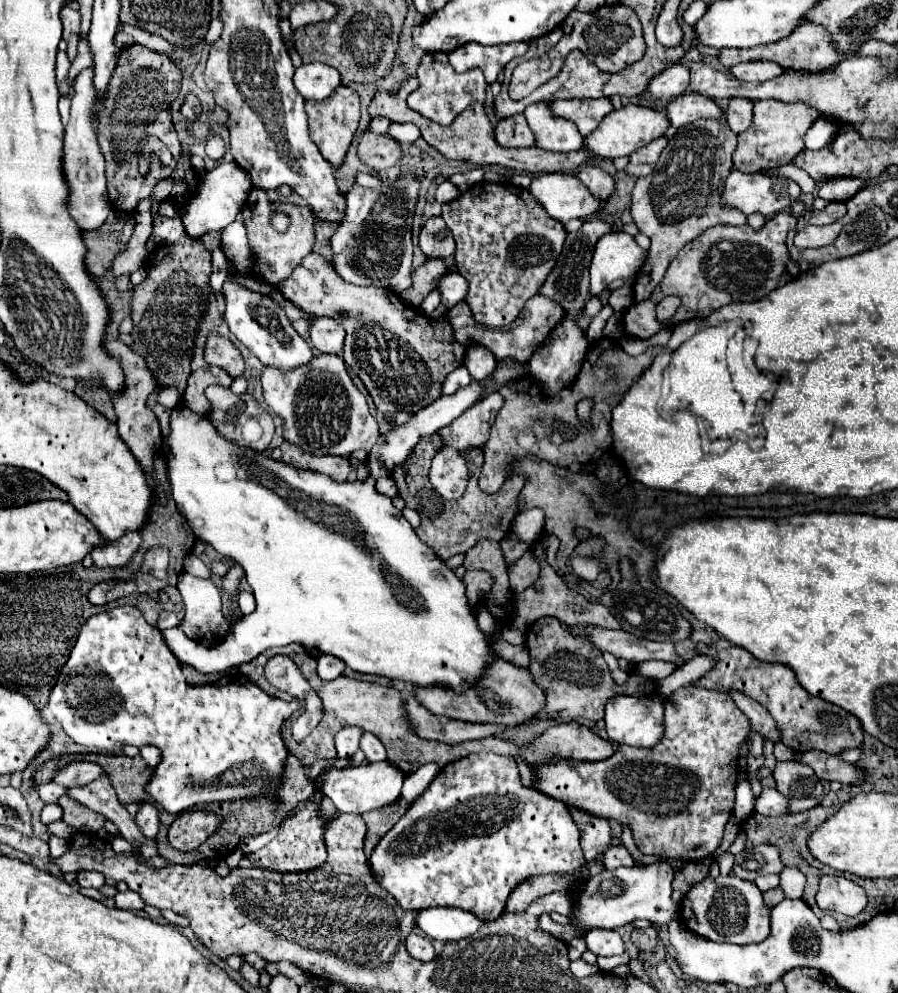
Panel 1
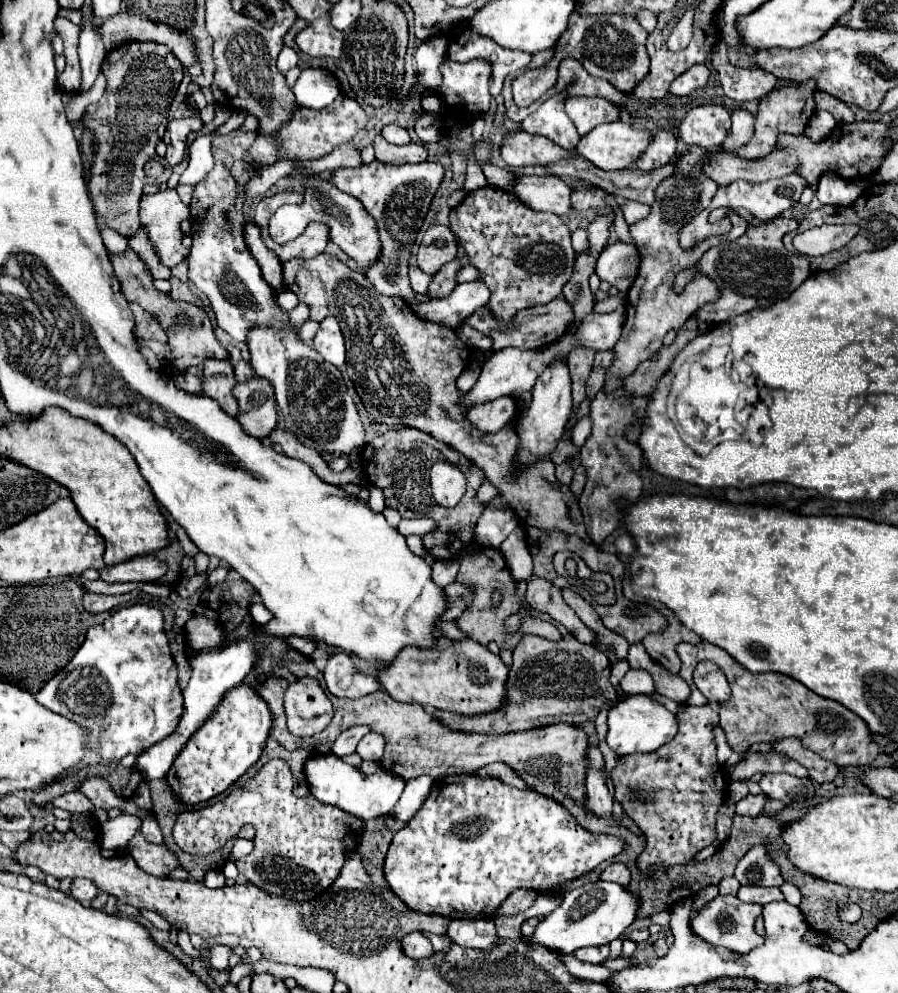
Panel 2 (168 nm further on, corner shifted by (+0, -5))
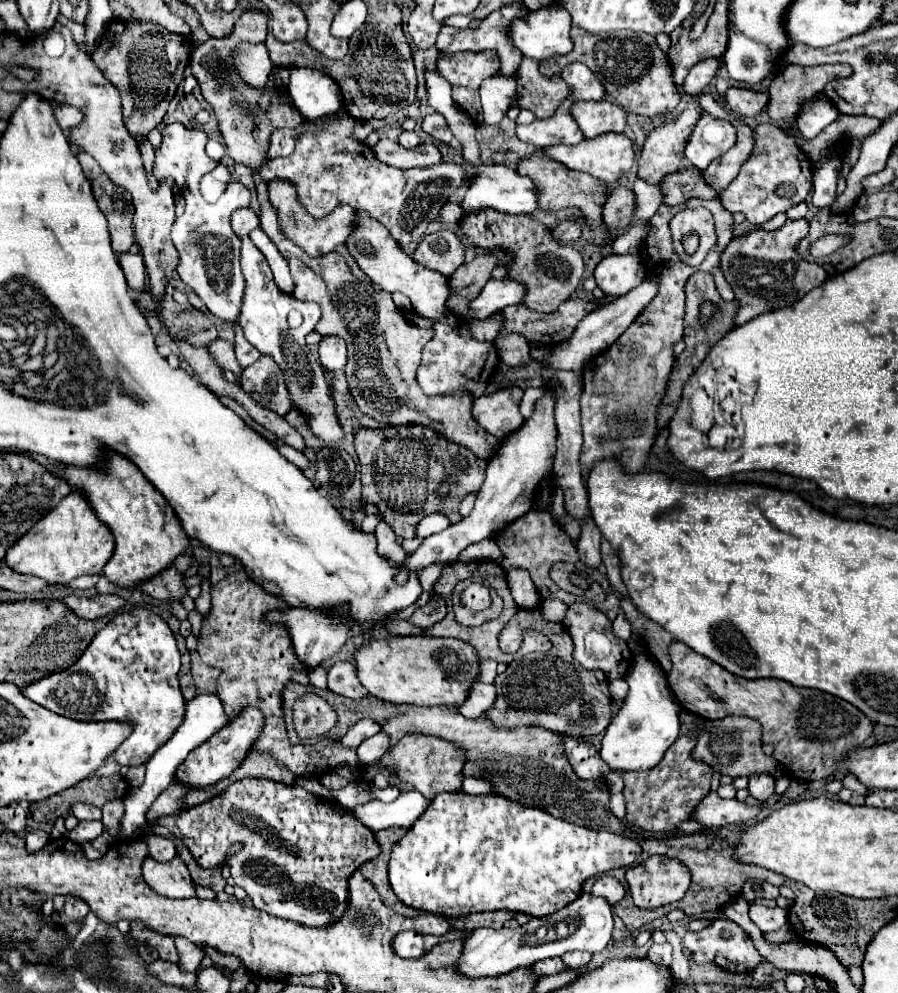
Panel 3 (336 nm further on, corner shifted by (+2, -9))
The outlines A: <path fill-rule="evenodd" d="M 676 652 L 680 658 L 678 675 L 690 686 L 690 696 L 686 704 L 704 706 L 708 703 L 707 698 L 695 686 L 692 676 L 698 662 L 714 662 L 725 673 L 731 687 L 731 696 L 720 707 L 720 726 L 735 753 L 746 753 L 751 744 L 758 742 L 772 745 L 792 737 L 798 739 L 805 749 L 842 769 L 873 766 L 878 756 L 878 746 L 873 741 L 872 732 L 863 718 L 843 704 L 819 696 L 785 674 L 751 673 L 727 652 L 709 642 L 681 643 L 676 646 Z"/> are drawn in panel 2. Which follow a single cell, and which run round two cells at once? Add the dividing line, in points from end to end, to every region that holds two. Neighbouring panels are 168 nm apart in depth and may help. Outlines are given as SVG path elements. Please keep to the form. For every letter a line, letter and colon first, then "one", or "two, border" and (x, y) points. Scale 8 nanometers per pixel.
A: one

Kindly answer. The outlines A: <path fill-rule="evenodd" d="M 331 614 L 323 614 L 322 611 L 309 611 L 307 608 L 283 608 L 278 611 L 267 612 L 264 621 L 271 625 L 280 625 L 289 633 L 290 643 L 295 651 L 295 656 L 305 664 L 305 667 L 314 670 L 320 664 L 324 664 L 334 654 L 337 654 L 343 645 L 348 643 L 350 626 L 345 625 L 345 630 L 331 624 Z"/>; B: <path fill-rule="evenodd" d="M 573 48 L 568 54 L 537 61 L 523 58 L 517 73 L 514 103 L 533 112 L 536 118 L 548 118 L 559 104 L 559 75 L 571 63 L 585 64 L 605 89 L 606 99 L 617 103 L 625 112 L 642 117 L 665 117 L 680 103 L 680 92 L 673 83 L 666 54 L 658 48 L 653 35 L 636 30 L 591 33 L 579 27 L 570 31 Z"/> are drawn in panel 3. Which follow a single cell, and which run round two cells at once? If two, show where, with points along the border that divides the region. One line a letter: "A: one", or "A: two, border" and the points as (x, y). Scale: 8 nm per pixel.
A: one
B: two, border (538, 61), (537, 68), (540, 73), (546, 76), (558, 75)

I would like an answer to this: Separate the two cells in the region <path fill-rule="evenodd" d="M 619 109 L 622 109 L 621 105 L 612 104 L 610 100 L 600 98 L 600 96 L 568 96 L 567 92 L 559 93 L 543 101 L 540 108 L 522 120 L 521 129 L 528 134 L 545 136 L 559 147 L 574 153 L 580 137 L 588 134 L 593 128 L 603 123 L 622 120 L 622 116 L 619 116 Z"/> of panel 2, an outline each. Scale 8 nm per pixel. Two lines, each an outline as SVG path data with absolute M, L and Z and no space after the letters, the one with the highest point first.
M568 93L551 96L540 104L540 108L521 121L521 129L528 134L545 136L559 147L574 153L580 136L577 127L565 111Z
M568 96L565 102L567 116L577 127L580 137L600 124L622 120L619 109L622 109L621 105L612 104L600 96Z

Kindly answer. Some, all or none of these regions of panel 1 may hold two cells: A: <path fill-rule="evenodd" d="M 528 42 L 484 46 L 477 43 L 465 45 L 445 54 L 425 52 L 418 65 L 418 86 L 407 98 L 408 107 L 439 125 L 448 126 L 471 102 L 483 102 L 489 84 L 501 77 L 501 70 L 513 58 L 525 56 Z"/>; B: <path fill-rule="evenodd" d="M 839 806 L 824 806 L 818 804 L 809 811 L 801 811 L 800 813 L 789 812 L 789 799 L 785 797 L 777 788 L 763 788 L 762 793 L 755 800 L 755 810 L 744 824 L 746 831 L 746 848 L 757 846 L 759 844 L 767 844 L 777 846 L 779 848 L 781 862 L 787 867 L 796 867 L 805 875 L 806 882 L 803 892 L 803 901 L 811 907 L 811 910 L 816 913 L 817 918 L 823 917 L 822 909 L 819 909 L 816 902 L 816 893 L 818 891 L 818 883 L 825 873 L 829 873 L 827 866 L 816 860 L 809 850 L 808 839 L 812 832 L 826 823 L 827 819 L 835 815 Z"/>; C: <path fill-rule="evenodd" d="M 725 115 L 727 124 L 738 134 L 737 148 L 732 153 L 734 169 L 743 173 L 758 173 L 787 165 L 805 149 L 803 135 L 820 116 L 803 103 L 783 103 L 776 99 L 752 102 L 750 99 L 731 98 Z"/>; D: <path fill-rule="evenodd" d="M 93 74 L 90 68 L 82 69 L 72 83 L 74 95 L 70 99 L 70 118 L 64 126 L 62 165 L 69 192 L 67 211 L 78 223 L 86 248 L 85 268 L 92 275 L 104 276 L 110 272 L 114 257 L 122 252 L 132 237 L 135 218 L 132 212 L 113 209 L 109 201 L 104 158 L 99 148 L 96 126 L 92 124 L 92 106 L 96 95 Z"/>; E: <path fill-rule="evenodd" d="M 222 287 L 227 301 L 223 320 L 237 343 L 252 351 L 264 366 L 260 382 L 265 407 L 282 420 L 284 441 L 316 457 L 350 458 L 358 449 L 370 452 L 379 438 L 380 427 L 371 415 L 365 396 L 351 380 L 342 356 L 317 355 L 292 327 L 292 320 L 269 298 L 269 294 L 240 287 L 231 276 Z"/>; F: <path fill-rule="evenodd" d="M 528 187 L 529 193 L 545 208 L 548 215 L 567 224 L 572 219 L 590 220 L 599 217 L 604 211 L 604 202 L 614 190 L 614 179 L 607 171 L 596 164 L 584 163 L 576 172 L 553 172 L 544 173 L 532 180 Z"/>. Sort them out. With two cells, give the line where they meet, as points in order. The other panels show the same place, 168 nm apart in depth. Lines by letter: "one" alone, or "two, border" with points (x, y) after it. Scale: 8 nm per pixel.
A: two, border (448, 54), (448, 62), (458, 72), (477, 68), (488, 84)
B: two, border (754, 812), (769, 816), (783, 816), (789, 813)
C: two, border (754, 102), (751, 122), (738, 134)
D: two, border (112, 208), (100, 226), (93, 229), (80, 230)
E: two, border (317, 355), (309, 362), (293, 370), (283, 371), (273, 366), (264, 366)
F: two, border (576, 173), (576, 176), (587, 188), (596, 197), (600, 197), (604, 201)

